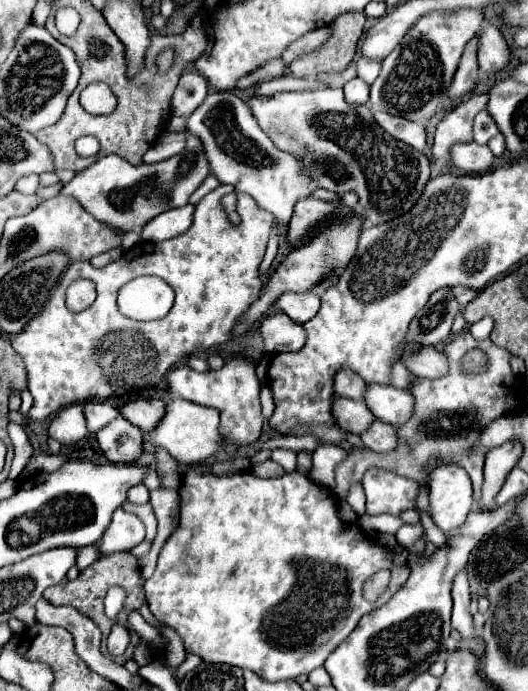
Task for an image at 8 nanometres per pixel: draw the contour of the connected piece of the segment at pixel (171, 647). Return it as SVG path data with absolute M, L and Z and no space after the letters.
M159 628L159 632L167 640L167 664L169 666L179 666L185 660L185 656L187 656L181 638L171 628Z

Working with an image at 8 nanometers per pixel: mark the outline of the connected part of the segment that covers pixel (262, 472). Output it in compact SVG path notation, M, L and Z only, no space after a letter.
M271 459L259 464L259 466L253 466L251 472L255 472L259 478L279 478L285 474L285 470Z

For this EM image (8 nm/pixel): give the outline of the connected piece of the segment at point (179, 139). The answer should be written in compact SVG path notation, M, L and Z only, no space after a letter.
M167 132L161 138L157 138L157 142L147 150L147 154L143 156L143 162L155 164L155 162L167 160L179 154L185 148L185 144L187 144L185 132Z

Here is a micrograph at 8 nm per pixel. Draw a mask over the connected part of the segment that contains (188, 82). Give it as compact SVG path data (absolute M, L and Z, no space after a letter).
M187 72L179 78L175 94L171 98L171 114L173 116L189 116L207 96L209 84L197 72Z

